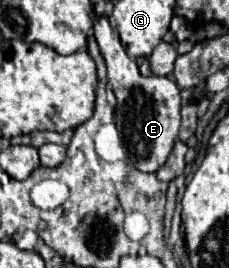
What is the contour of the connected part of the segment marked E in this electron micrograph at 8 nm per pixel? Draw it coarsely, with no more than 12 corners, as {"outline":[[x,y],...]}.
{"outline":[[110,19],[94,37],[128,165],[156,173],[180,129],[180,89],[144,77]]}

